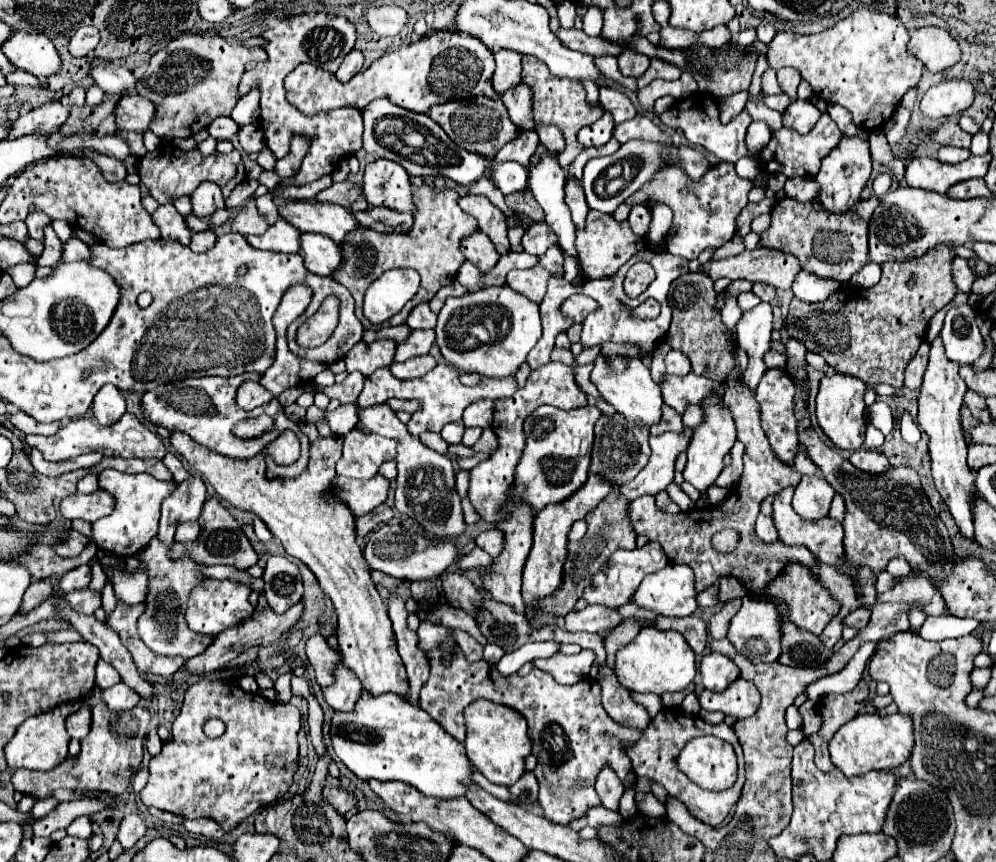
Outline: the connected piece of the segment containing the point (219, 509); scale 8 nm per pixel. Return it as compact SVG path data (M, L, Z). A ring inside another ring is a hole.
M207 500L203 506L203 512L199 516L199 524L201 524L201 534L195 542L175 542L171 556L181 556L181 554L189 554L195 562L205 564L205 566L213 566L213 564L229 564L235 566L239 570L247 570L249 566L257 564L257 554L253 550L253 546L249 544L247 536L243 534L243 530L239 530L239 524L235 522L235 518L215 500Z

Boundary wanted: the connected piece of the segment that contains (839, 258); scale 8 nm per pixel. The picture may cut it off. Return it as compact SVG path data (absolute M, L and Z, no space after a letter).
M871 196L869 200L861 200L857 206L853 206L847 214L827 214L813 202L803 204L793 198L777 200L771 212L771 226L761 234L759 246L793 254L795 258L799 258L801 268L805 272L811 272L821 278L847 282L869 260L867 226L877 204L879 200Z

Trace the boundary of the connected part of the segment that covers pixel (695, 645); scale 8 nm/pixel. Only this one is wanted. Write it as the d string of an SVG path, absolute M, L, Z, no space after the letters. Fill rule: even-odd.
M657 616L655 620L639 618L639 626L655 626L661 630L677 630L685 636L689 646L695 650L695 654L701 654L707 644L707 624L699 616L687 616L687 618L669 618L669 616Z

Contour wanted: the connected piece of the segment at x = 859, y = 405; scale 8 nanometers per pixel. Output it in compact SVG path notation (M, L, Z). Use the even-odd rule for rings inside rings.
M833 374L833 376L823 376L819 394L817 394L817 422L821 430L829 436L829 440L843 450L859 450L865 440L865 428L867 428L867 418L865 418L865 394L867 386L853 376L843 376L843 374Z

